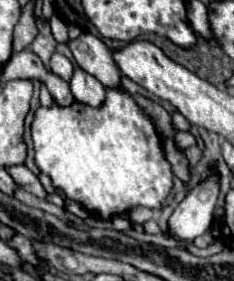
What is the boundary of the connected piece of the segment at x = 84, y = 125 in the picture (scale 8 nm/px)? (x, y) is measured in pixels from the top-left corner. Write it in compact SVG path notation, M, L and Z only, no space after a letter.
M107 87L105 91L107 93L101 107L91 107L79 101L73 101L71 105L59 105L53 99L51 107L39 107L35 111L31 123L35 165L43 175L51 179L53 187L65 199L81 203L91 215L97 215L101 219L119 217L121 213L131 211L139 205L149 209L161 209L163 201L173 189L173 171L161 139L155 131L155 123L151 115L147 115L145 109L137 105L127 91L111 87Z

